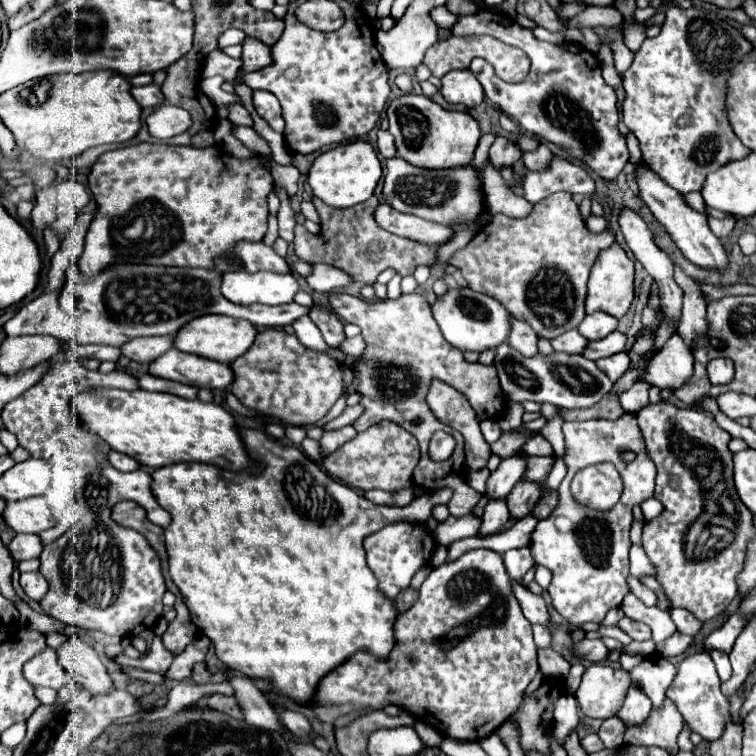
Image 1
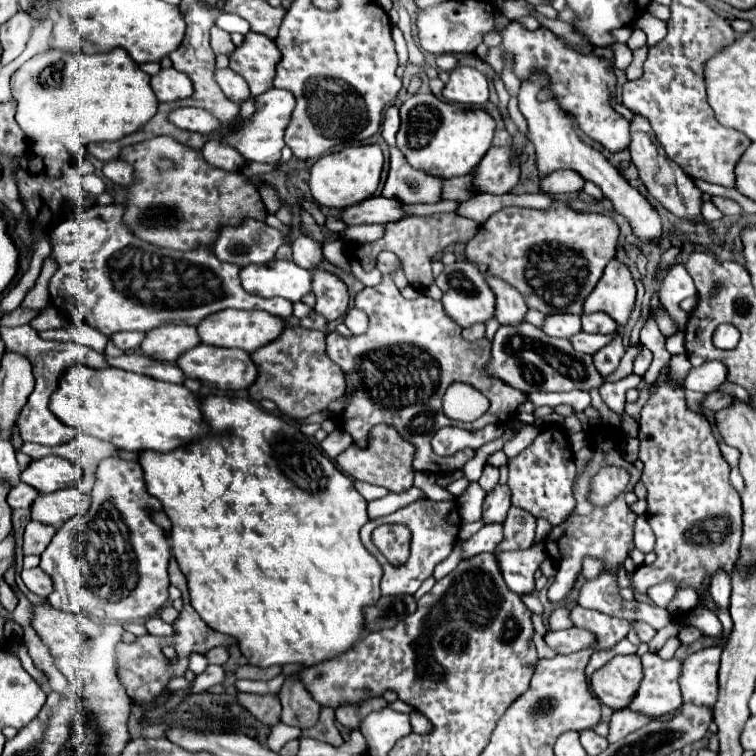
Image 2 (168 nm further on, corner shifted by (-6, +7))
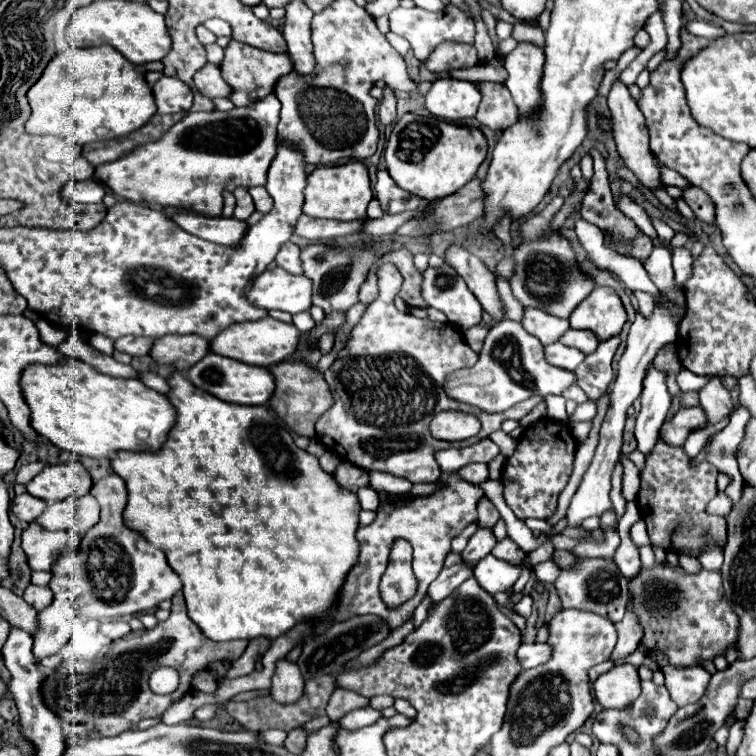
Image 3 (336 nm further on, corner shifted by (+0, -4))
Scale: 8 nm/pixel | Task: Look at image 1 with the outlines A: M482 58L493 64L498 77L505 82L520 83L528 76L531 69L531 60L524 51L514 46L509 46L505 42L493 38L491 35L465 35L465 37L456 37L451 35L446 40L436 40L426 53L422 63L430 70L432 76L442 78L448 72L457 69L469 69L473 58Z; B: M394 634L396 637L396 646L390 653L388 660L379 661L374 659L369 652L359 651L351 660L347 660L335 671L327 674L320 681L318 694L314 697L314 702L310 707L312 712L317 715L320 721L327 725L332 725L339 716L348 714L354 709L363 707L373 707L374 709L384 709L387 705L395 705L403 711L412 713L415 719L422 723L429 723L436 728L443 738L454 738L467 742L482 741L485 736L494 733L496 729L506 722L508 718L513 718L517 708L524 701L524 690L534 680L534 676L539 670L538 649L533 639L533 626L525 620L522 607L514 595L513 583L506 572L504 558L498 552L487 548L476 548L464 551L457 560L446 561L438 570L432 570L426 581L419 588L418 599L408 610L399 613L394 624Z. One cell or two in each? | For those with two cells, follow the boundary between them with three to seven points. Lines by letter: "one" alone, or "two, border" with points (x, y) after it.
A: one
B: one

